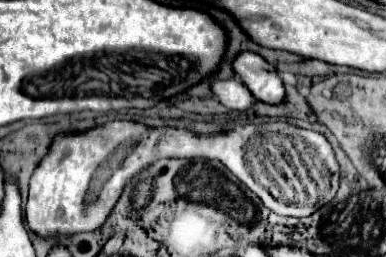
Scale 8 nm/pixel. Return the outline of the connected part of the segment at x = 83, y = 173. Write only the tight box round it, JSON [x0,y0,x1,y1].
[26,120,338,238]

